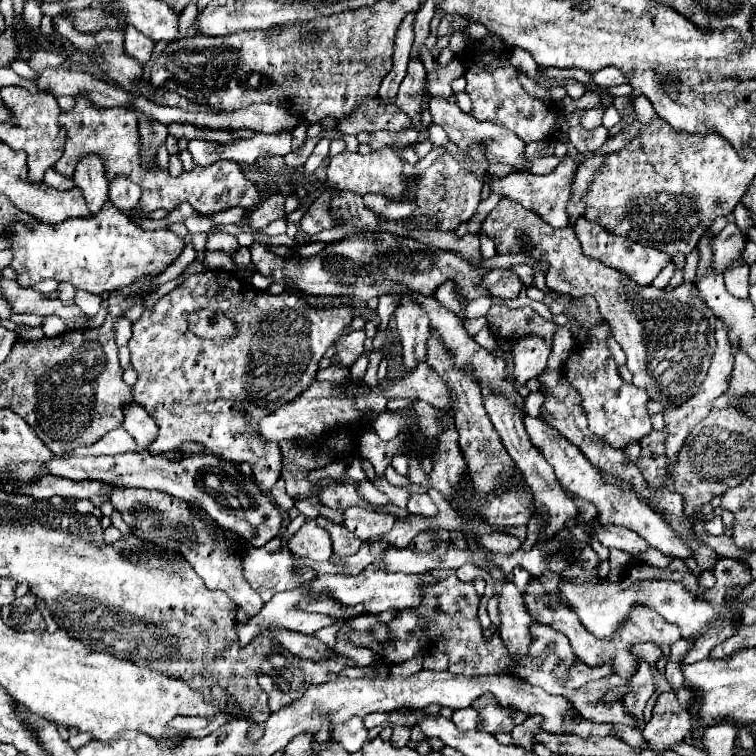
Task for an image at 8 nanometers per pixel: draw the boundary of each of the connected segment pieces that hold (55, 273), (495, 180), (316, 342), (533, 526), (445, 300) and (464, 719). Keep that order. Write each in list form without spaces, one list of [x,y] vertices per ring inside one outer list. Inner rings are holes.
[[[107,200],[101,212],[95,216],[71,218],[55,226],[39,222],[35,230],[23,230],[23,226],[19,226],[19,230],[11,234],[11,250],[15,254],[11,266],[17,272],[17,282],[25,288],[37,284],[39,280],[55,278],[57,282],[71,282],[75,288],[81,288],[85,292],[103,294],[103,292],[123,290],[133,282],[149,276],[159,276],[161,272],[165,272],[167,266],[171,266],[181,256],[183,246],[185,246],[185,238],[173,234],[171,230],[153,230],[153,232],[143,230],[137,224],[133,224],[123,210],[119,210],[113,202]]]
[[[563,160],[555,172],[547,174],[547,176],[535,176],[535,174],[519,174],[519,172],[511,172],[507,176],[491,176],[489,180],[489,188],[491,192],[499,194],[499,196],[507,196],[515,202],[519,202],[521,206],[525,206],[527,210],[537,212],[547,224],[555,226],[555,228],[563,228],[569,220],[567,220],[567,212],[565,212],[565,204],[569,202],[572,194],[573,174],[575,174],[575,166],[571,160]]]
[[[207,270],[189,276],[185,284],[177,286],[155,304],[155,312],[145,312],[133,324],[133,336],[129,340],[131,364],[137,370],[137,382],[133,386],[135,402],[141,404],[159,426],[159,436],[149,452],[165,454],[175,450],[181,442],[201,442],[207,450],[211,450],[215,456],[221,456],[223,460],[249,462],[259,488],[271,490],[281,476],[281,448],[279,442],[261,438],[257,424],[261,418],[285,404],[285,392],[287,402],[291,402],[315,382],[319,360],[337,340],[337,336],[351,324],[351,320],[351,300],[339,302],[337,306],[313,308],[297,290],[287,288],[275,296],[255,290],[249,280],[243,280],[239,274],[227,270]],[[205,306],[225,310],[225,314],[237,322],[239,334],[225,342],[225,346],[215,346],[211,340],[201,340],[187,328],[187,316]]]
[[[481,384],[481,392],[483,392],[483,396],[485,396],[485,408],[487,408],[489,416],[491,416],[490,420],[495,430],[499,433],[507,452],[509,452],[511,458],[515,460],[519,472],[523,474],[523,478],[525,478],[525,482],[527,482],[527,486],[529,486],[529,490],[531,490],[531,494],[533,494],[535,508],[537,508],[537,510],[541,510],[541,508],[547,510],[547,526],[545,526],[545,530],[539,530],[539,524],[537,524],[539,514],[535,514],[535,516],[529,520],[529,524],[527,524],[527,540],[521,544],[521,548],[523,548],[523,550],[529,550],[535,542],[545,540],[545,538],[551,538],[551,536],[555,536],[557,532],[565,530],[565,526],[567,526],[569,520],[577,520],[577,518],[579,518],[579,508],[577,508],[577,504],[573,502],[573,498],[561,488],[561,484],[555,484],[555,472],[553,472],[553,468],[545,458],[537,452],[538,449],[533,446],[527,432],[525,432],[523,416],[521,416],[519,406],[515,406],[513,402],[507,402],[507,398],[503,398],[503,394],[493,394],[493,392],[491,392],[487,386],[483,386],[483,384]]]
[[[445,282],[443,286],[439,286],[439,290],[435,292],[435,298],[437,298],[443,306],[447,306],[449,310],[453,310],[461,320],[465,320],[465,316],[463,316],[465,302],[455,294],[455,286],[453,286],[453,282]]]
[[[463,708],[463,710],[455,710],[451,720],[459,730],[477,730],[479,714],[473,708]]]

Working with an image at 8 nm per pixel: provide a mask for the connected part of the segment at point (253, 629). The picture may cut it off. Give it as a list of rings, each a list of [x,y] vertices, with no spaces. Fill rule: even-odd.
[[[303,588],[299,590],[287,590],[275,594],[265,606],[263,612],[259,612],[255,618],[249,618],[247,624],[237,624],[237,634],[241,644],[249,644],[259,630],[267,630],[273,626],[283,626],[301,634],[315,634],[317,630],[337,622],[331,616],[323,614],[311,614],[305,610],[297,610],[295,604],[299,600],[299,594],[303,594]]]

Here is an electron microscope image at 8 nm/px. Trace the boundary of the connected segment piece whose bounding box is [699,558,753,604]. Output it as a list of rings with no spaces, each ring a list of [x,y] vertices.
[[[733,558],[719,560],[717,570],[715,570],[715,578],[717,578],[715,586],[699,596],[699,598],[705,598],[705,600],[711,600],[715,604],[721,604],[727,588],[739,586],[739,584],[749,584],[753,580],[751,572],[745,566],[739,566],[739,562],[735,562]]]

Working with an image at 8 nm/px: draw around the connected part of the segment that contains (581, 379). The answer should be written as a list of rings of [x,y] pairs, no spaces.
[[[607,322],[587,332],[589,332],[589,342],[571,354],[571,358],[563,368],[563,374],[583,398],[581,406],[587,414],[591,432],[597,434],[611,448],[625,448],[629,442],[639,440],[653,430],[651,418],[647,414],[649,398],[645,390],[639,390],[637,386],[623,382],[623,378],[619,376],[617,364],[607,348],[607,336],[609,336]]]

